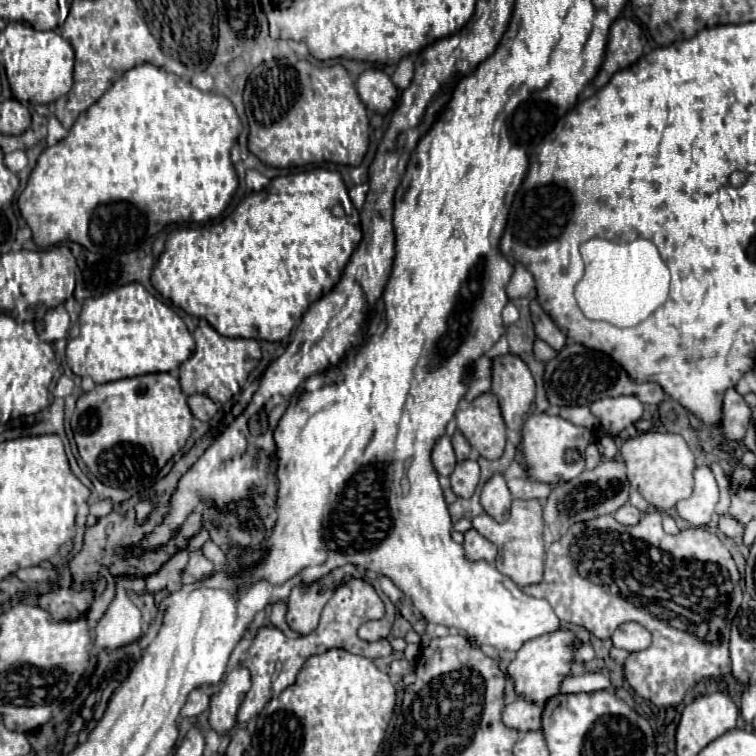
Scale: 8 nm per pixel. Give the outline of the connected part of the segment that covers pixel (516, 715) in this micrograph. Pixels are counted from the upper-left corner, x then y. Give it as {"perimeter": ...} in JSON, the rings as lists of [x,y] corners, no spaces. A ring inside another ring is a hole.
{"perimeter":[[[517,699],[515,703],[503,709],[503,721],[507,727],[517,729],[519,733],[527,733],[533,729],[541,729],[541,707],[529,699]]]}

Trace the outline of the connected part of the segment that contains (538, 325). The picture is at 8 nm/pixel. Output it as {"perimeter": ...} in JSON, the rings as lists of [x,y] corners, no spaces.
{"perimeter":[[[531,301],[531,319],[535,325],[535,333],[541,341],[549,343],[557,351],[561,351],[565,347],[565,343],[567,343],[565,333],[559,331],[559,327],[551,321],[551,317],[541,309],[541,305],[537,301]]]}

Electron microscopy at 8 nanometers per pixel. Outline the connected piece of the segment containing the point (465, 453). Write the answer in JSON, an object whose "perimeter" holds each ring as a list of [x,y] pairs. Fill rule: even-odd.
{"perimeter":[[[459,431],[451,437],[451,441],[453,441],[453,449],[455,449],[455,455],[457,455],[457,461],[469,459],[469,455],[471,455],[471,445],[465,441],[465,437],[463,437]]]}

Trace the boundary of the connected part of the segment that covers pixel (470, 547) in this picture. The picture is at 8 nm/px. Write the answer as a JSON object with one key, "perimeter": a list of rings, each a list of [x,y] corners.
{"perimeter":[[[469,529],[469,531],[465,533],[463,549],[465,549],[469,561],[485,559],[485,561],[489,561],[491,565],[495,563],[495,557],[497,557],[497,545],[493,545],[489,539],[485,539],[483,535],[479,535],[475,529]]]}

